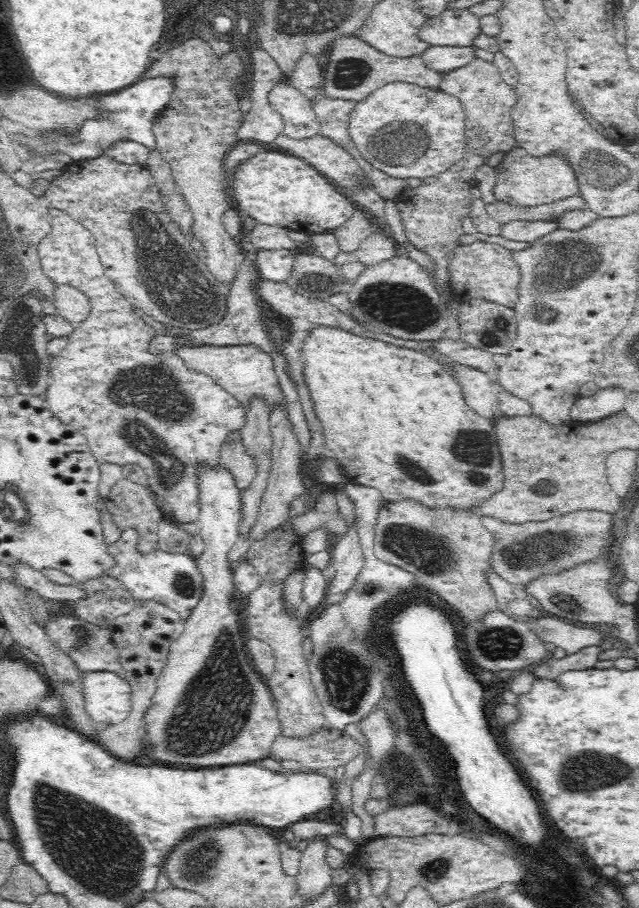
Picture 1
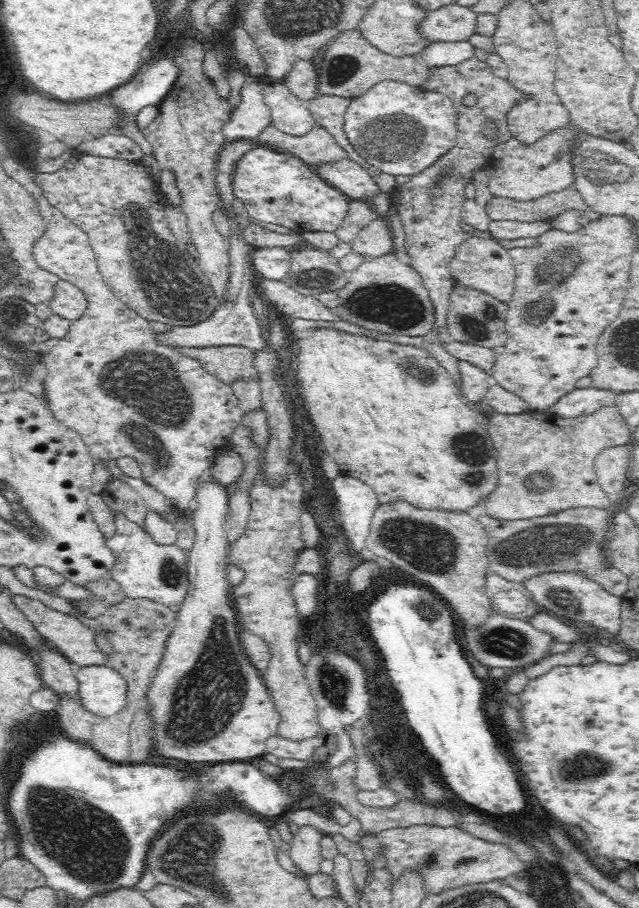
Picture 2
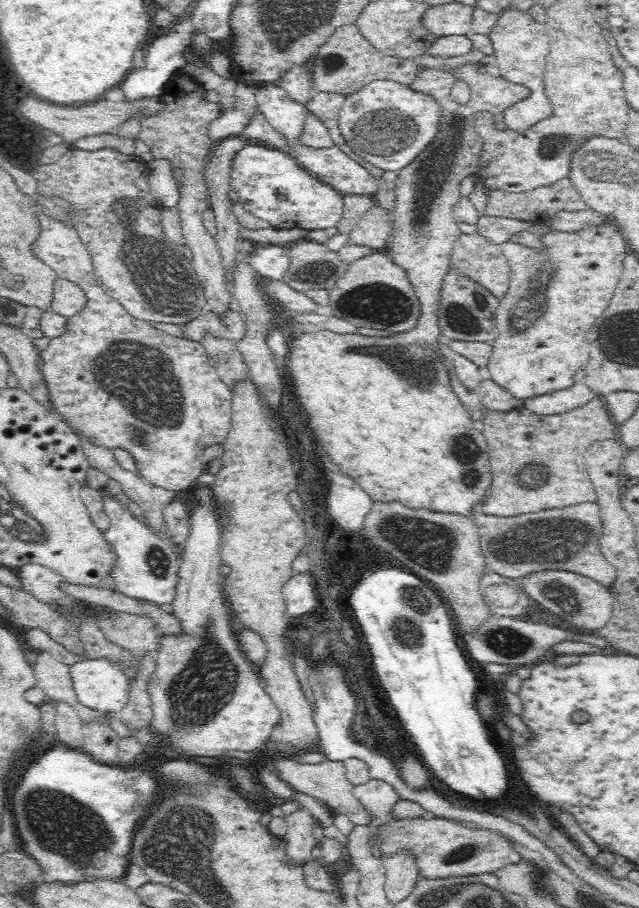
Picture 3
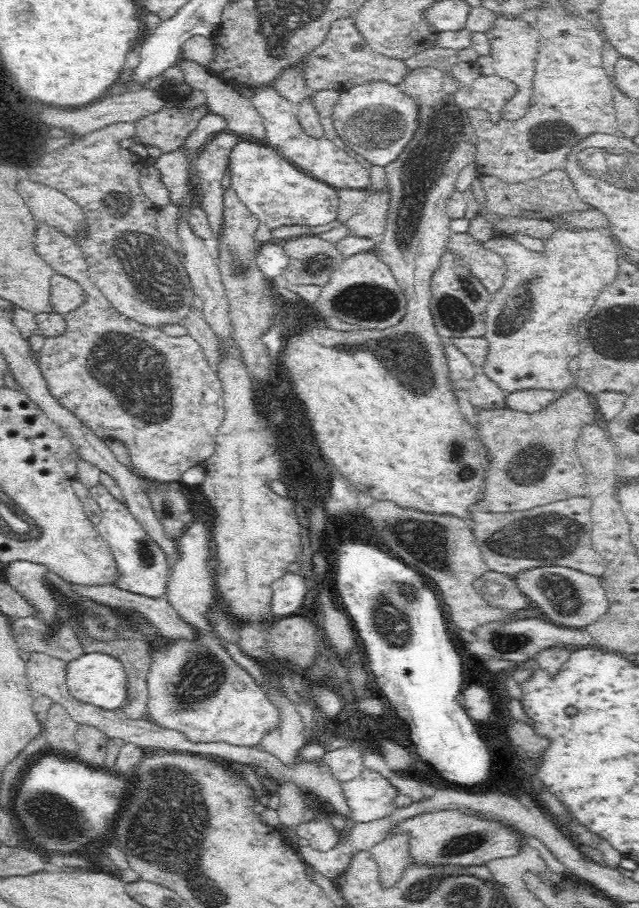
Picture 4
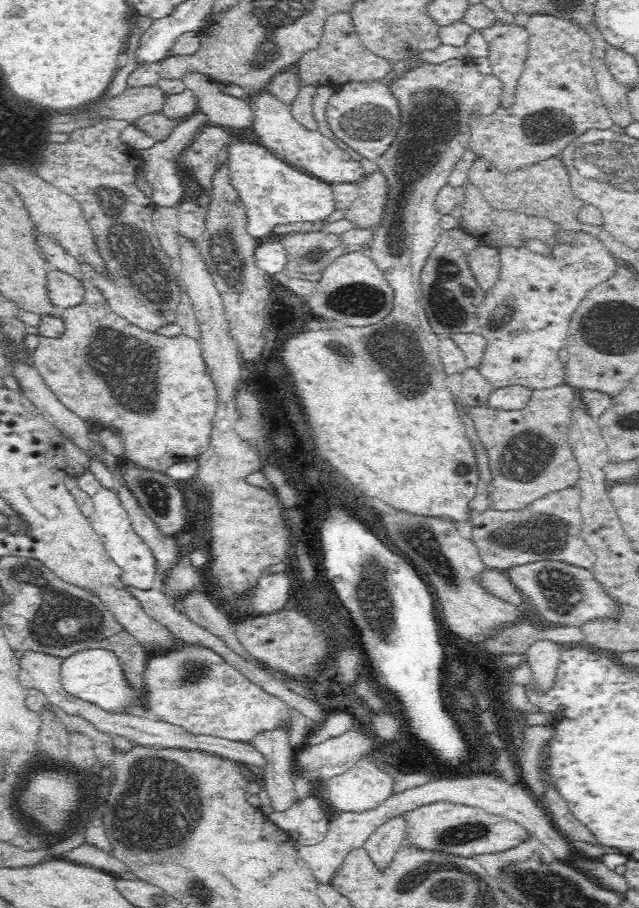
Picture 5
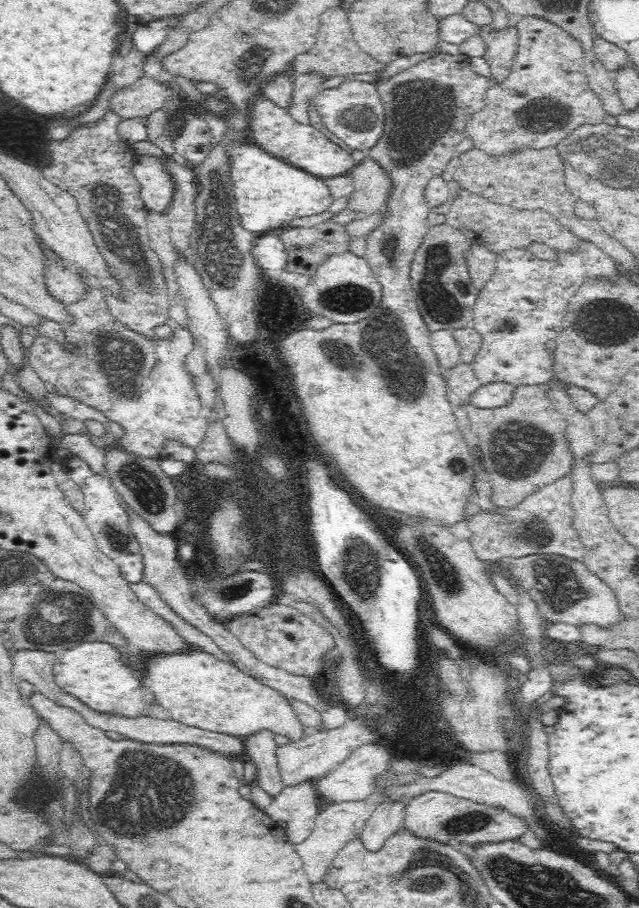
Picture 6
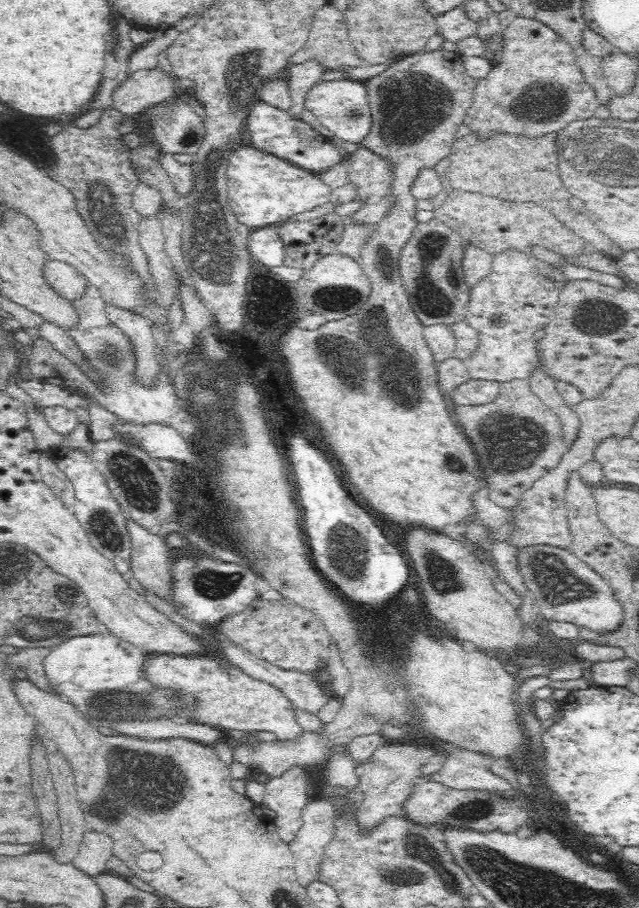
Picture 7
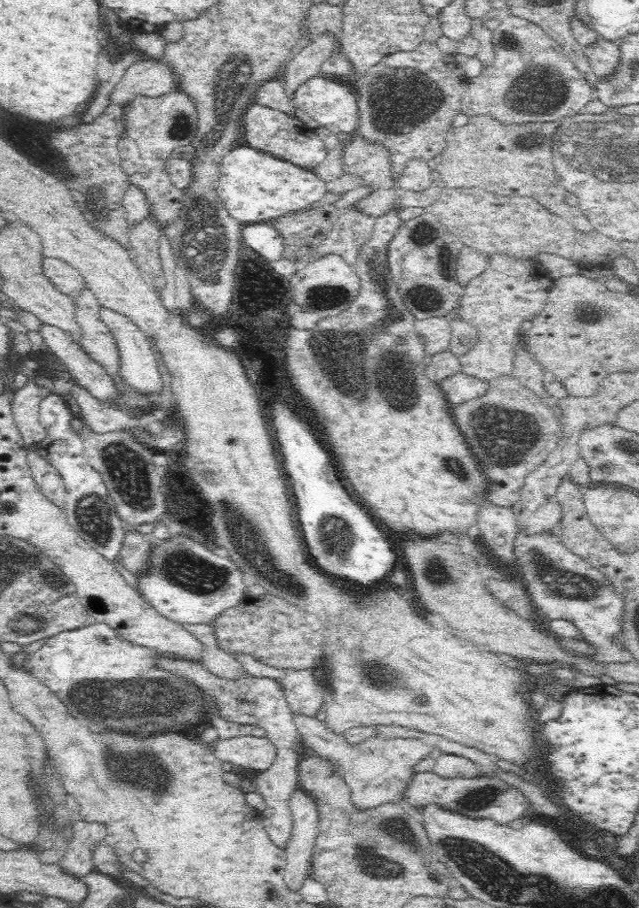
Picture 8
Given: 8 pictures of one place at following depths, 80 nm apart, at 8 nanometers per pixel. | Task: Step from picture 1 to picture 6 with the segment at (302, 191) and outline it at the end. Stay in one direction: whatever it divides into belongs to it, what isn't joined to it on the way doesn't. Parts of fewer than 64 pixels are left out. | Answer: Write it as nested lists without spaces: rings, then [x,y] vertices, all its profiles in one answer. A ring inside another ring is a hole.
[[[230,142],[226,146],[229,156],[229,179],[234,210],[238,213],[241,225],[255,233],[280,228],[281,224],[294,218],[320,214],[331,206],[333,198],[322,178],[307,173],[305,170],[294,167],[286,161],[272,156],[256,145],[238,144]]]

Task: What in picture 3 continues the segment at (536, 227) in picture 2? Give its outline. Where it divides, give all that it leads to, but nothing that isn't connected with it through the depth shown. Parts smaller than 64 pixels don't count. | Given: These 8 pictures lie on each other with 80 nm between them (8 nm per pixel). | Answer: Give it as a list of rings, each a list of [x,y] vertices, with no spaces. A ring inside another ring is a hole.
[[[480,215],[476,219],[476,233],[488,242],[502,244],[508,242],[518,232],[526,231],[532,222]]]

